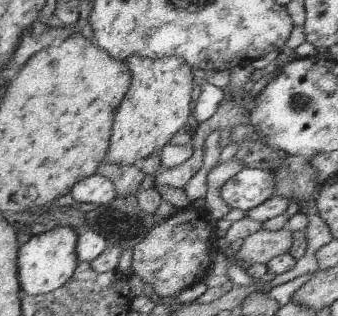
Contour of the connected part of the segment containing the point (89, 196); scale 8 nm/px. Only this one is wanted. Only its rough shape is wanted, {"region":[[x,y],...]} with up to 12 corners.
{"region":[[101,174],[71,188],[79,203],[96,206],[117,199],[113,181]]}

